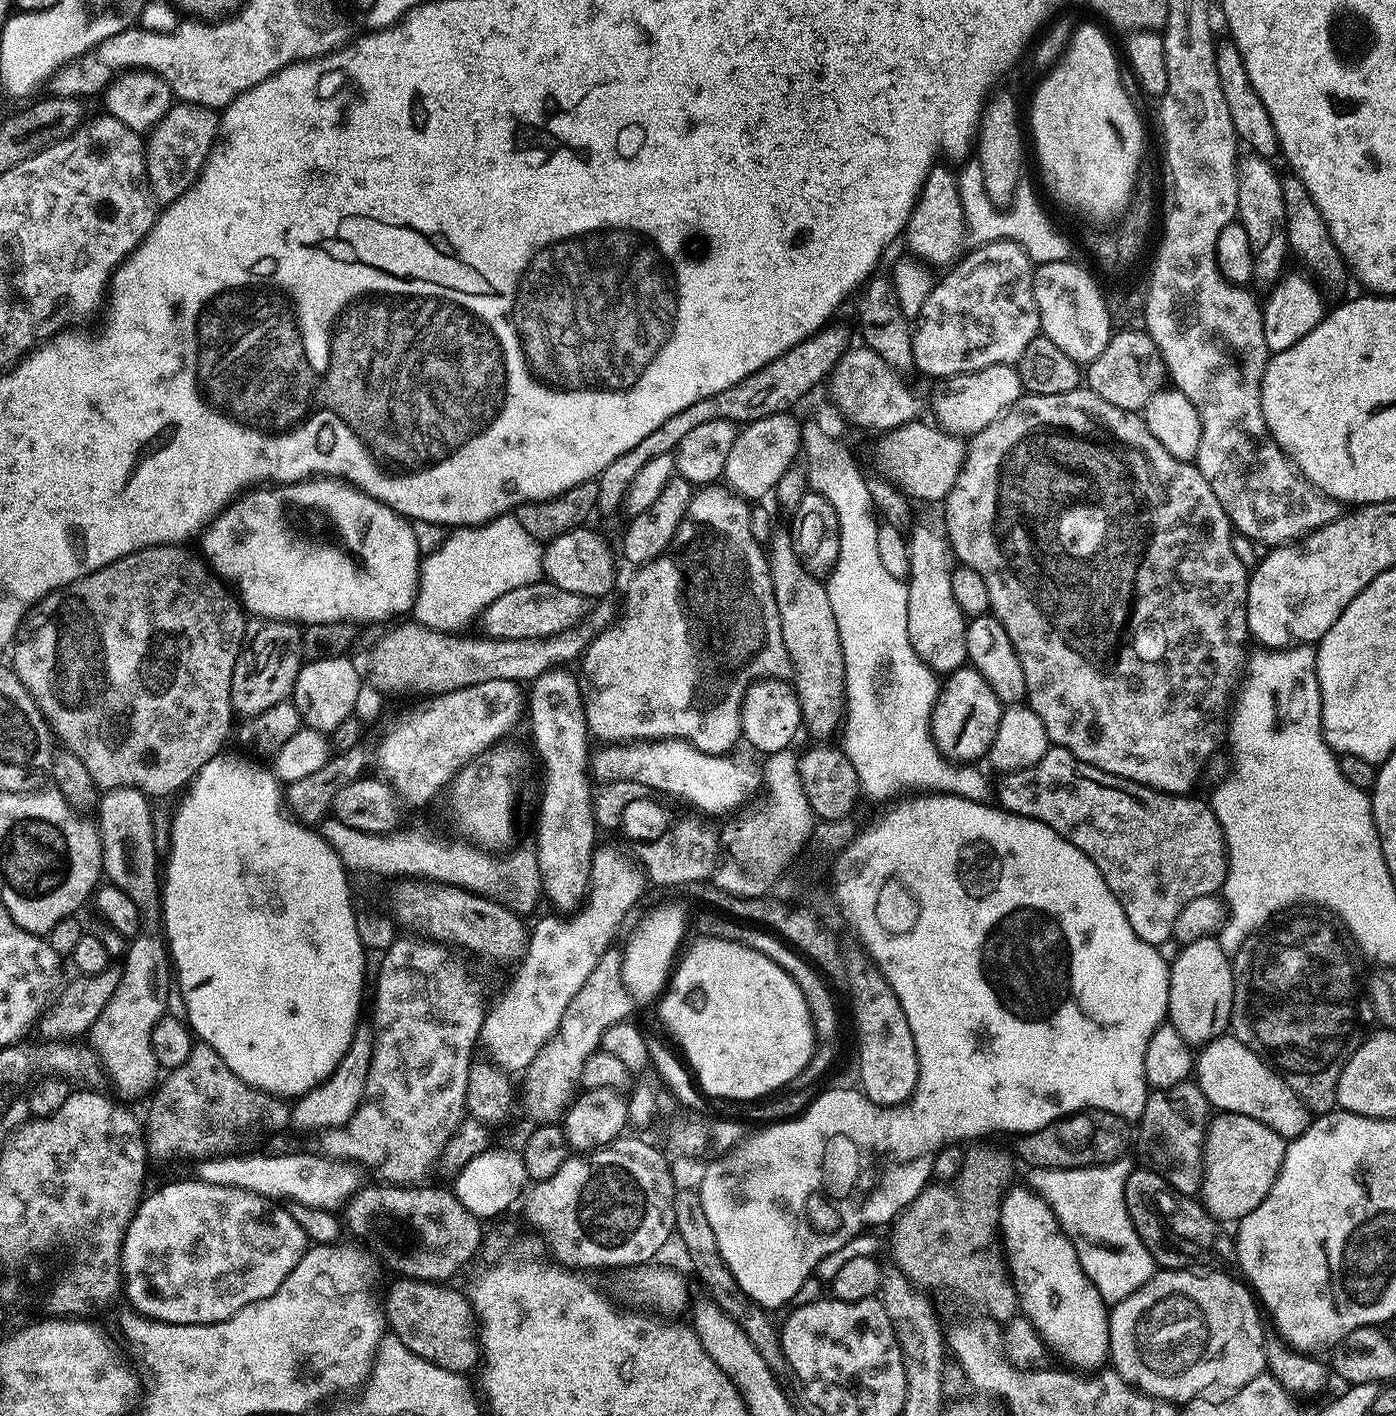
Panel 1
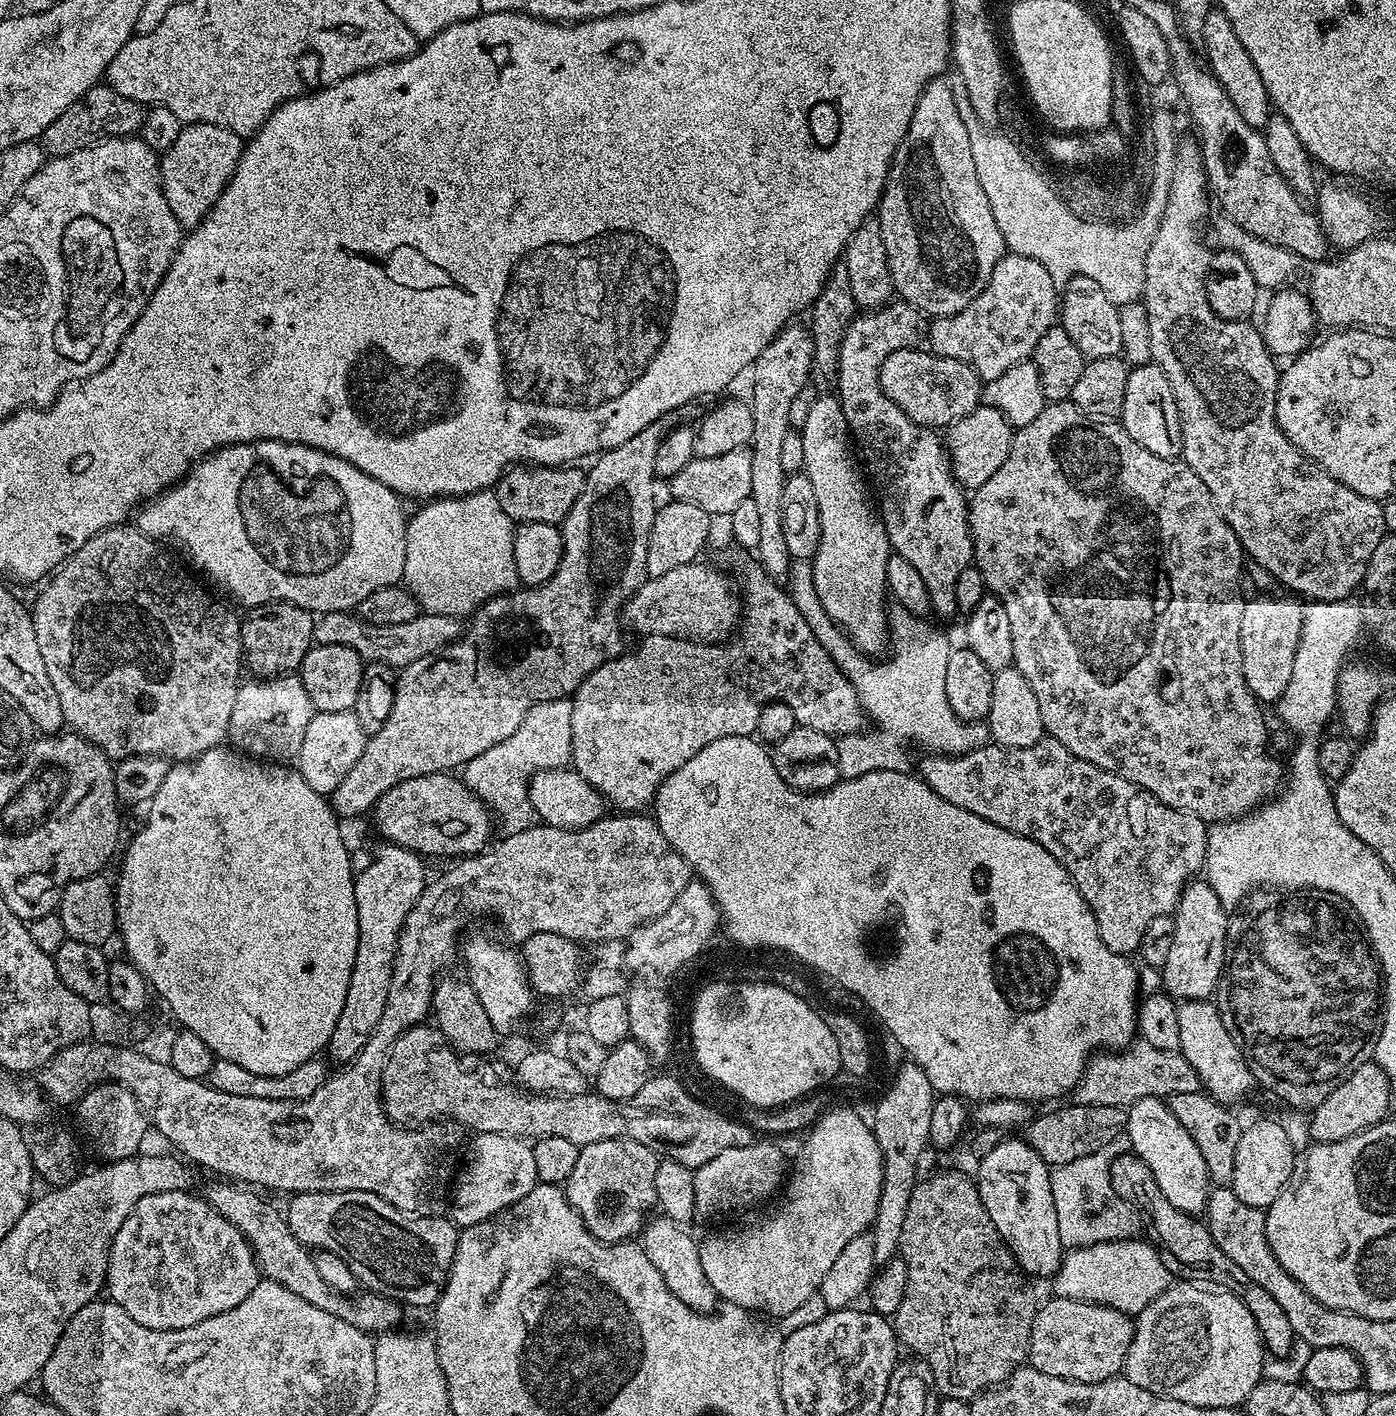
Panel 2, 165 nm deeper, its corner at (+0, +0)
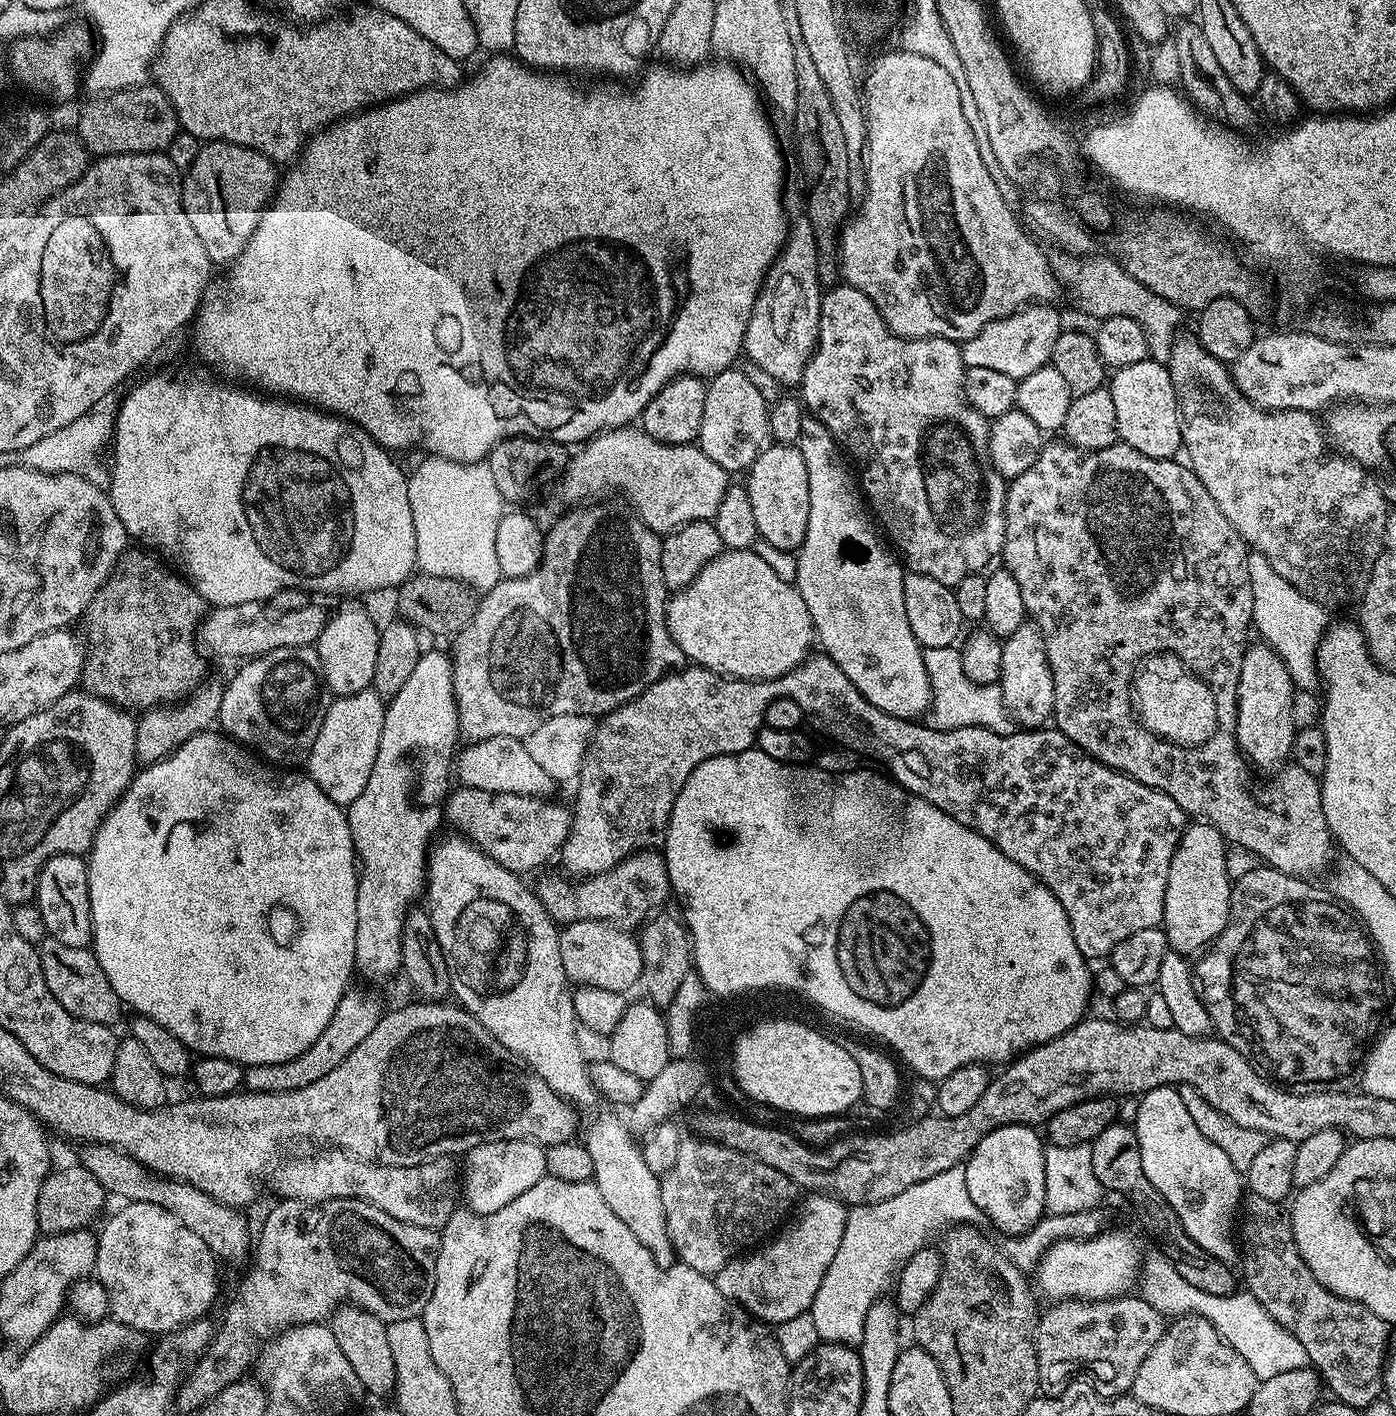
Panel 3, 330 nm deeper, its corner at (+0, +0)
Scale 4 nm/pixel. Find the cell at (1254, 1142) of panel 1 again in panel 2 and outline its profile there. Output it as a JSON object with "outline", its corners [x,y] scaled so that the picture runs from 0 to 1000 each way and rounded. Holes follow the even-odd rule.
{"outline":[[[903,791],[890,797],[884,815],[884,832],[881,838],[884,843],[895,852],[908,855],[918,843],[923,836],[930,819],[930,814],[926,811],[923,799],[914,791]]]}

